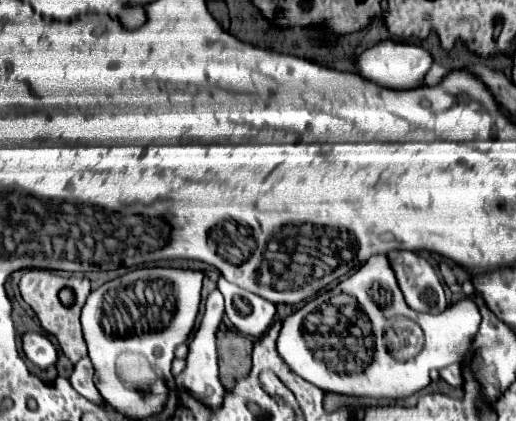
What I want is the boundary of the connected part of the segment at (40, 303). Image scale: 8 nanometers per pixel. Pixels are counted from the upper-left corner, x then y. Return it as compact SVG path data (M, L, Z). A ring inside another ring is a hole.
M41 269L25 271L21 281L19 281L19 293L21 293L23 301L35 311L41 327L59 341L59 347L61 347L63 355L73 365L79 359L87 357L87 347L85 347L83 331L81 331L81 325L79 325L79 313L81 313L81 307L83 307L87 295L89 295L89 291L91 291L91 285L89 285L89 279L85 279L85 277L61 277L61 275L55 275L51 271L41 271ZM65 287L69 287L73 291L73 297L75 297L75 301L69 307L63 305L57 297L57 293Z

